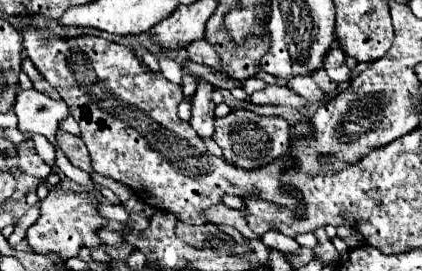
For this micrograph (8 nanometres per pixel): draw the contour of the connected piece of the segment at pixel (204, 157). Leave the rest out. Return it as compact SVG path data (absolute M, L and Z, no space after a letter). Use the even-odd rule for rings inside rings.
M21 23L19 27L23 35L23 47L33 65L47 79L47 83L57 89L61 99L67 103L71 115L81 117L77 121L81 123L81 139L89 149L93 171L127 185L149 207L173 213L179 221L189 225L203 225L205 219L201 211L211 205L217 205L221 195L225 193L245 197L257 189L261 191L261 199L273 199L273 203L289 203L289 199L285 199L285 191L277 187L275 179L277 163L281 163L279 159L269 167L261 167L257 171L245 171L207 153L205 143L197 139L189 123L179 119L177 115L177 105L183 99L181 85L171 83L161 73L145 67L135 57L131 47L99 39L95 35L79 35L73 39L59 39L51 35L49 39L43 39L39 37L39 29L35 29L33 25ZM57 69L73 69L73 83L71 83L73 87L69 89L57 87Z

